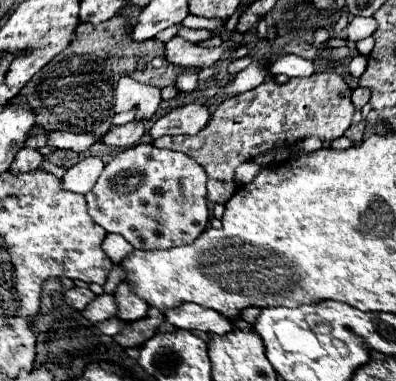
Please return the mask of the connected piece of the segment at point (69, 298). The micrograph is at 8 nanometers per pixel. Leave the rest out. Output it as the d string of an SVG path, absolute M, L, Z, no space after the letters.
M72 288L64 292L64 296L66 296L66 302L76 310L84 310L96 298L96 294L90 288Z

